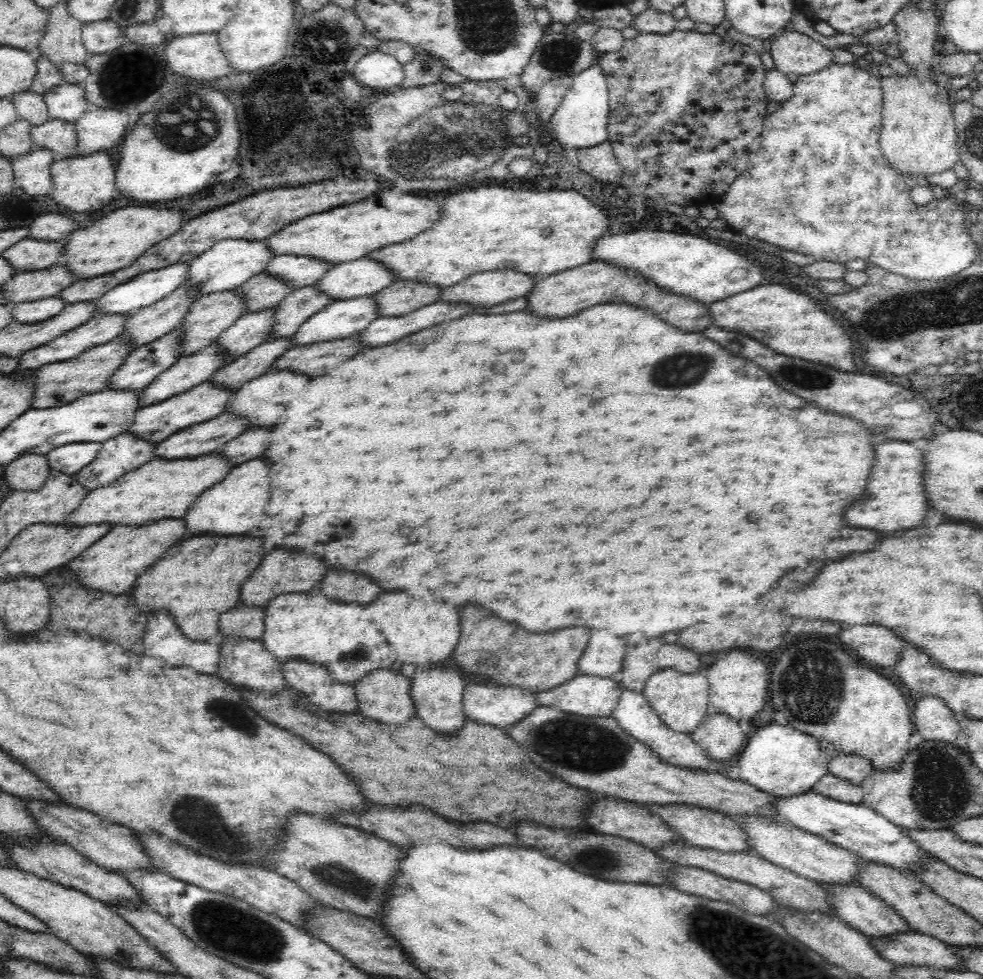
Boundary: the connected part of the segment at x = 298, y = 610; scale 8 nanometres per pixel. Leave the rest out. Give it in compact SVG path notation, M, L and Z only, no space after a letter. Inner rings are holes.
M408 590L402 592L386 592L378 600L374 600L370 606L360 606L360 604L338 604L334 600L326 600L323 594L312 592L288 592L279 594L268 601L264 608L266 618L264 619L265 631L261 641L265 649L277 658L277 661L286 662L288 658L299 658L317 662L323 666L336 681L346 685L353 685L360 678L366 677L368 672L376 668L390 667L396 662L397 657L392 655L392 650L382 636L382 632L376 628L376 620L380 618L380 610L394 610L394 600L396 594L408 594Z

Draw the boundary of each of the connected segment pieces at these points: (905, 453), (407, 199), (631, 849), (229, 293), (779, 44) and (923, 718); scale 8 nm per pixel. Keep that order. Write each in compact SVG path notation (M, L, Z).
M892 440L877 446L878 468L874 468L872 478L868 480L868 490L864 500L846 510L844 518L856 528L870 528L880 532L912 530L926 520L928 500L922 484L925 458L923 450L909 442Z
M376 192L366 200L334 207L330 212L311 214L284 227L268 240L273 254L315 256L330 264L364 258L372 251L414 238L440 220L440 204L430 198L418 198L396 192Z
M518 824L514 834L526 846L540 848L550 858L556 856L557 860L572 866L576 872L600 880L664 885L664 874L674 866L673 862L661 859L654 851L632 840L591 832L585 828L546 828L534 824Z
M234 288L234 290L220 290L200 297L187 312L178 328L183 330L181 354L187 356L197 353L216 342L217 338L225 330L228 330L228 327L232 326L237 318L249 312L249 310L246 310L246 303L243 294L237 288Z
M783 30L767 47L775 62L775 70L785 75L808 76L832 62L832 51L828 46L796 30Z
M922 696L915 704L914 711L911 712L913 724L916 726L917 732L920 732L926 740L943 740L949 742L958 748L967 751L967 736L964 729L955 719L955 713L948 708L948 705L937 696Z

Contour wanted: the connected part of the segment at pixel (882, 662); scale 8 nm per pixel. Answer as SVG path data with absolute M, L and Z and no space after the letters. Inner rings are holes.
M850 626L840 632L840 640L876 666L894 666L906 646L904 640L882 626Z

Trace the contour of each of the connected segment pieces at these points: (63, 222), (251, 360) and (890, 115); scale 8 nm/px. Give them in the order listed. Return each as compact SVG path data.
M47 213L33 220L29 237L35 240L60 240L66 242L69 235L78 230L78 224L70 217L59 213Z
M293 336L268 340L216 371L209 381L228 390L240 390L247 382L270 371L272 363L294 346Z
M914 76L881 77L881 82L883 108L879 145L890 166L900 174L922 174L926 177L954 168L959 160L954 94L943 84Z

